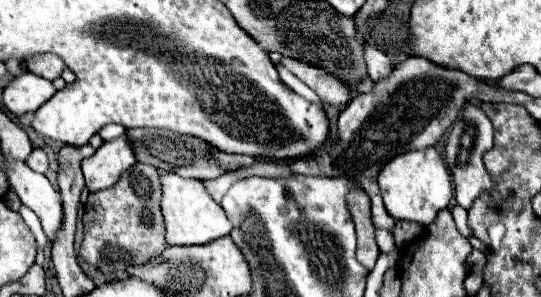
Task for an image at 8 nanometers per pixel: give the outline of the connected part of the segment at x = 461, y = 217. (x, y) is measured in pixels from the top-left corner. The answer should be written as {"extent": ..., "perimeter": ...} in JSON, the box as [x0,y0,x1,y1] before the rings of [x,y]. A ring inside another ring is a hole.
{"extent":[451,205,473,237],"perimeter":[[[456,205],[452,208],[451,213],[459,232],[465,237],[473,236],[473,233],[467,223],[467,211],[461,206]]]}

